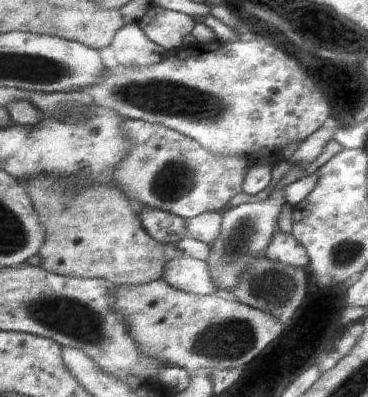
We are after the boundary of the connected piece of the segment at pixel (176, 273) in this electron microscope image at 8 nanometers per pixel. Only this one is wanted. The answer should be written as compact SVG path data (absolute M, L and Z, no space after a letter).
M175 256L166 261L162 280L176 290L198 296L217 294L208 263L191 256Z

